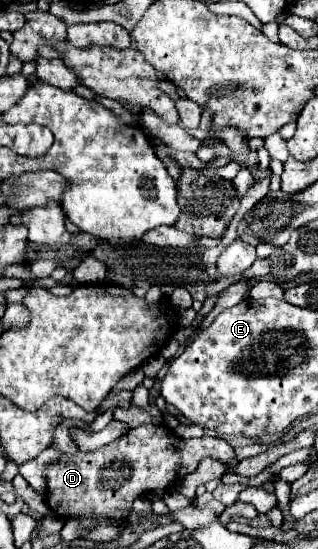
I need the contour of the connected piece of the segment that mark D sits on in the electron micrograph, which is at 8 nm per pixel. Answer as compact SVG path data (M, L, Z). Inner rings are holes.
M139 425L129 429L119 439L103 445L95 451L65 453L59 461L45 465L47 477L47 503L51 511L69 519L95 513L95 517L105 517L117 509L131 511L131 503L153 489L171 489L173 483L193 473L203 457L213 457L223 463L235 463L233 447L221 437L191 439L189 443L179 439L165 425Z

